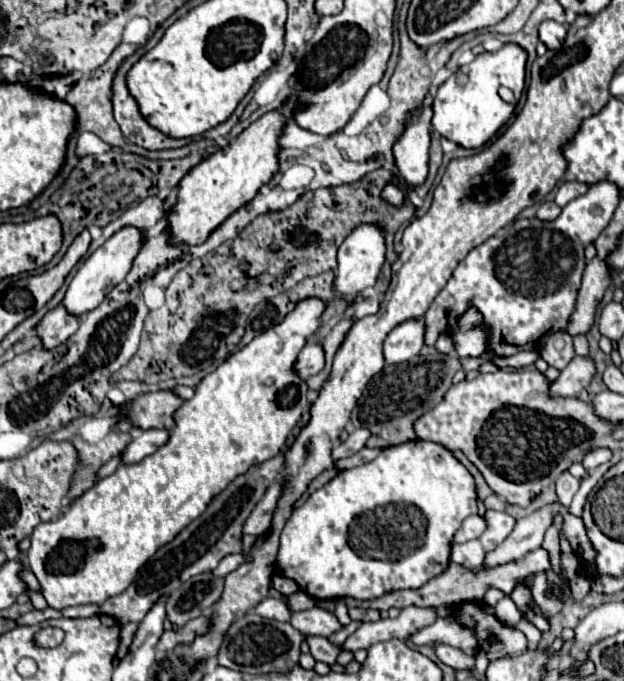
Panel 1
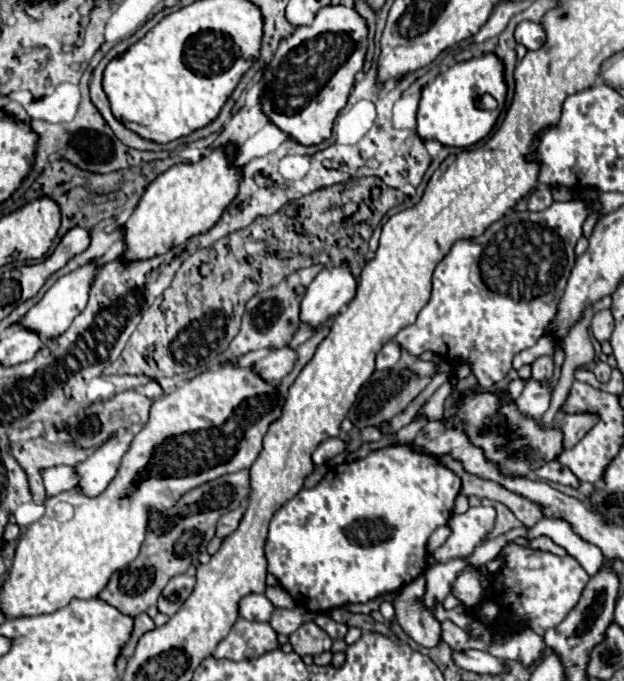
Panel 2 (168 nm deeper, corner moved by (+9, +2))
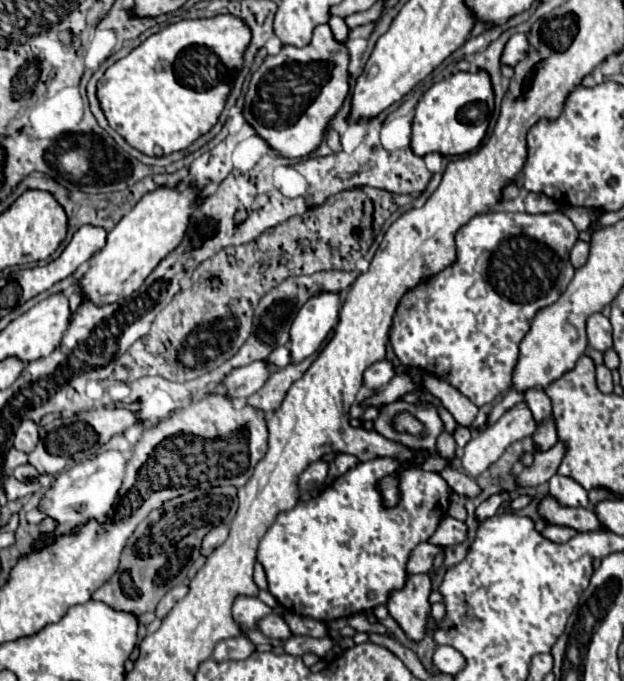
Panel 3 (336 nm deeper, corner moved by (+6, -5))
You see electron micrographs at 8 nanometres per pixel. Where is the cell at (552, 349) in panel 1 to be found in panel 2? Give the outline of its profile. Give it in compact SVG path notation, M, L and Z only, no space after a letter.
M540 356L532 362L532 378L534 380L548 380L554 372L554 360L552 356Z

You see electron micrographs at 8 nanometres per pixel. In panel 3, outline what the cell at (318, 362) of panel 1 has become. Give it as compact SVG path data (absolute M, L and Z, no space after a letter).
M257 361L257 363L249 363L245 367L237 367L233 369L229 375L225 375L221 379L221 387L225 389L225 395L231 399L247 399L249 395L253 395L255 391L259 391L265 383L265 379L269 379L271 371L267 367L265 361Z

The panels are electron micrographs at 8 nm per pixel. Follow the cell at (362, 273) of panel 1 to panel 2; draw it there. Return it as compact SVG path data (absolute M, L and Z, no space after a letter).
M348 262L324 268L306 290L300 310L302 322L310 326L322 326L326 318L338 314L344 306L352 302L352 298L356 296L356 288L358 282L352 276Z

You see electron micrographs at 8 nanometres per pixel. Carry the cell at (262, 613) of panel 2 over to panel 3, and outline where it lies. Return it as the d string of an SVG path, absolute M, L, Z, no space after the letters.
M239 595L233 601L233 619L237 621L237 625L241 625L243 631L247 629L255 629L257 619L265 617L271 613L271 607L267 607L263 601L259 601L257 597L247 597L247 595Z

